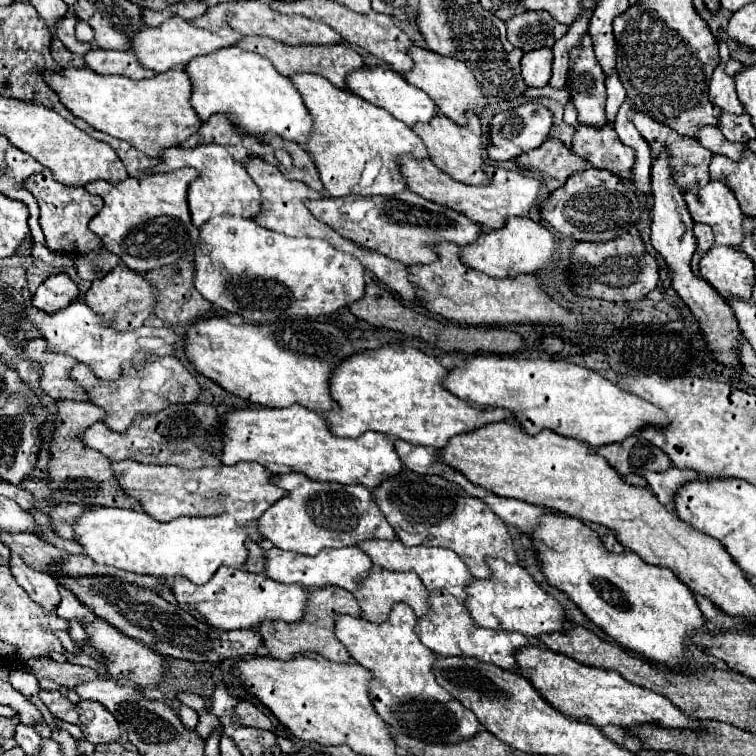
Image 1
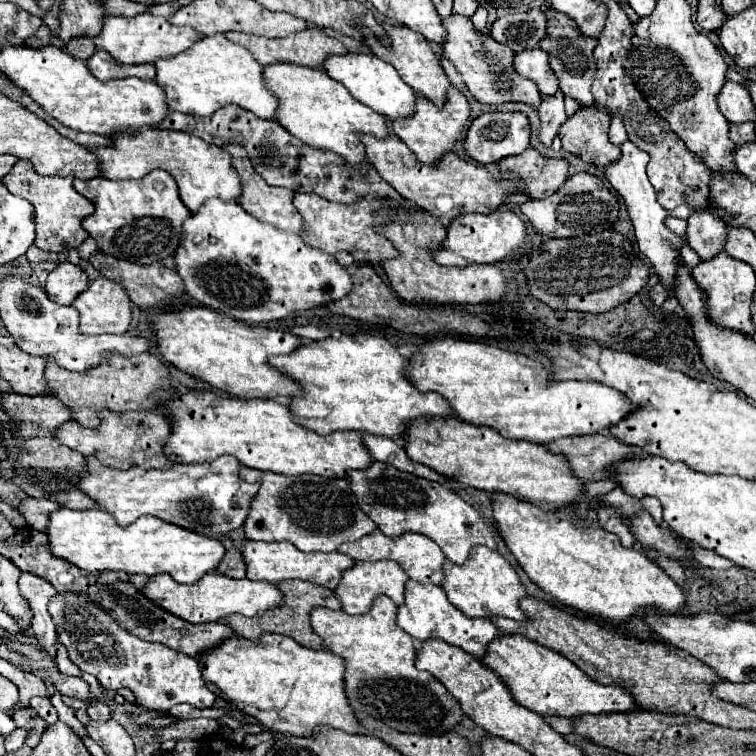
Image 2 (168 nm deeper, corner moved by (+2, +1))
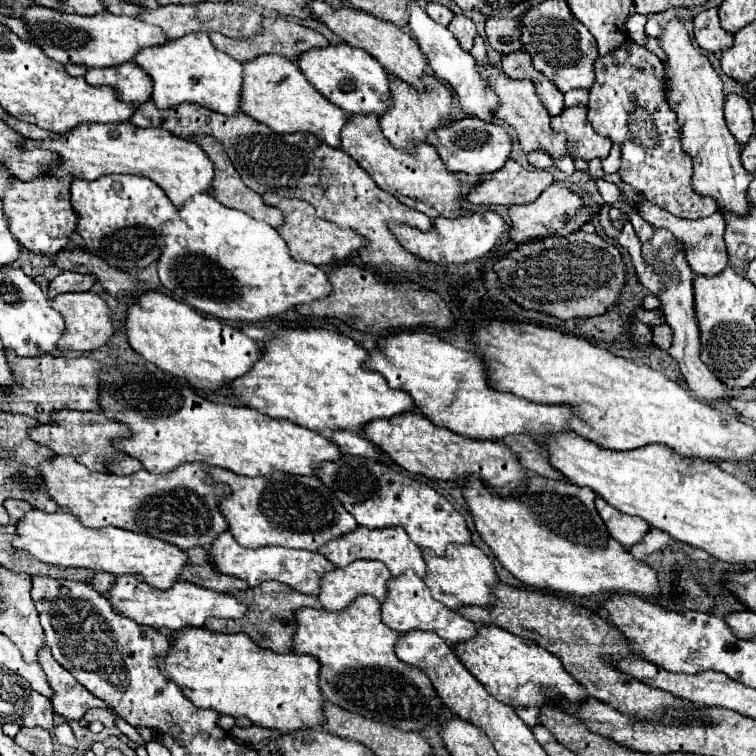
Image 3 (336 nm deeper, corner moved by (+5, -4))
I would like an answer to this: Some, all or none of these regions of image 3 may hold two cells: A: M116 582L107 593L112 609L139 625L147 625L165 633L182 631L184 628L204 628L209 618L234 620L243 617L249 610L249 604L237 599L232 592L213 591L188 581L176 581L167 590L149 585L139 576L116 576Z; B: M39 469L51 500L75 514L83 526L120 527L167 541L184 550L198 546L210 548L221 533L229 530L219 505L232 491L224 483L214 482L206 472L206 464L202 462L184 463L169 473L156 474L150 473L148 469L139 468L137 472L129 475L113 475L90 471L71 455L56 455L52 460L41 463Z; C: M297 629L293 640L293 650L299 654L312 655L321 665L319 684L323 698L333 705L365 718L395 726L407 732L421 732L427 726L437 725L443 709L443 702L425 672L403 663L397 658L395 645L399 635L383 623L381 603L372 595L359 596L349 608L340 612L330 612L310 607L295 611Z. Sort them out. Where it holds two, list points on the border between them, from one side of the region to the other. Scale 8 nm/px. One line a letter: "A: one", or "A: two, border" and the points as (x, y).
A: one
B: one
C: one

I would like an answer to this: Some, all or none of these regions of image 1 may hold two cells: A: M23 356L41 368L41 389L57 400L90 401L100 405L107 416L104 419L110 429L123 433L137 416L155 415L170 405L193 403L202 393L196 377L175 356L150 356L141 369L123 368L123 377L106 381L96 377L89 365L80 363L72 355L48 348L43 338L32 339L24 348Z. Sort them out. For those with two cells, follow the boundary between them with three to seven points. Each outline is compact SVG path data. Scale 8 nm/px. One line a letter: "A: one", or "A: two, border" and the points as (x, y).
A: two, border (78, 363), (70, 370), (70, 374), (83, 386), (89, 395), (89, 399)

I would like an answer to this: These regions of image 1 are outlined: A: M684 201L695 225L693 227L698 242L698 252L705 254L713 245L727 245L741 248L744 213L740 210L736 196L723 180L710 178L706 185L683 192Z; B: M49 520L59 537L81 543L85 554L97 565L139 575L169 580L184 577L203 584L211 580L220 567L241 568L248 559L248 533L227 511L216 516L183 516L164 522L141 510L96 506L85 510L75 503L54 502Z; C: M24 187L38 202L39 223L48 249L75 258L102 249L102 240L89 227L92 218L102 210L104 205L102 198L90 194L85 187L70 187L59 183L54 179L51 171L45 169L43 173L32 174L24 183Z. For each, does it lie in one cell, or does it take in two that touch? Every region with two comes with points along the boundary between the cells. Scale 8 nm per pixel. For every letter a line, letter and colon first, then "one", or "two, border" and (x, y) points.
A: two, border (695, 223), (703, 222), (711, 229), (715, 244)
B: two, border (85, 510), (72, 524), (75, 539)
C: one

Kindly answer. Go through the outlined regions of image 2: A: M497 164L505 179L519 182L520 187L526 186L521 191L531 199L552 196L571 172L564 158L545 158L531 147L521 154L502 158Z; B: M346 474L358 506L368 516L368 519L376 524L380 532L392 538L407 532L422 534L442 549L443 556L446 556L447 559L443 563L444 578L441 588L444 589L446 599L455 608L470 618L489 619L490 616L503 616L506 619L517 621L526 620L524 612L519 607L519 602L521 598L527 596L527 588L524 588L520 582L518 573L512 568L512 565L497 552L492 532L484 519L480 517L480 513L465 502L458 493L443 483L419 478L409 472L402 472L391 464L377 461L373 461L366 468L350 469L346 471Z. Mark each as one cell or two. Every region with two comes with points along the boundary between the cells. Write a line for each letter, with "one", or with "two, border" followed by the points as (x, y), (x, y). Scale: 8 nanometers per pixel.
A: one
B: two, border (495, 549), (479, 544), (469, 550), (467, 558), (461, 563), (455, 563), (446, 559)

